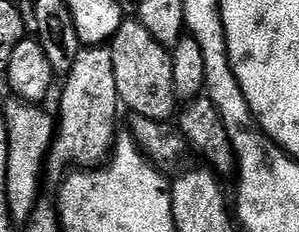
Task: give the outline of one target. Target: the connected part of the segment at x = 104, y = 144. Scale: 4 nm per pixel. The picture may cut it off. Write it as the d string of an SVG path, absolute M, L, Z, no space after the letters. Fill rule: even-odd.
M107 45L102 46L89 46L81 49L78 60L74 60L74 68L63 79L64 91L60 94L60 118L58 114L58 125L54 130L54 141L50 147L50 162L56 166L72 166L68 168L96 168L101 165L113 153L114 143L118 137L118 131L116 131L116 109L122 106L120 97L118 96L118 88L116 87L116 81L114 80L114 60L112 59L111 49Z

